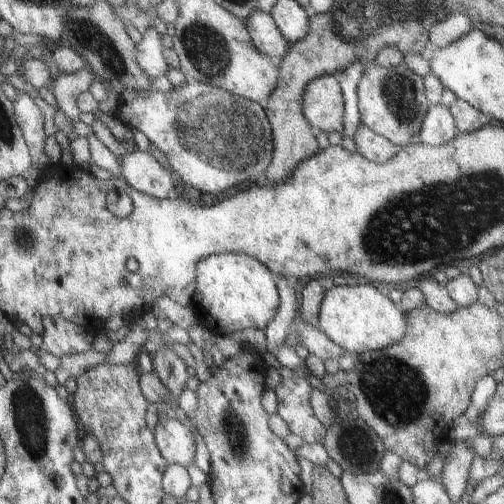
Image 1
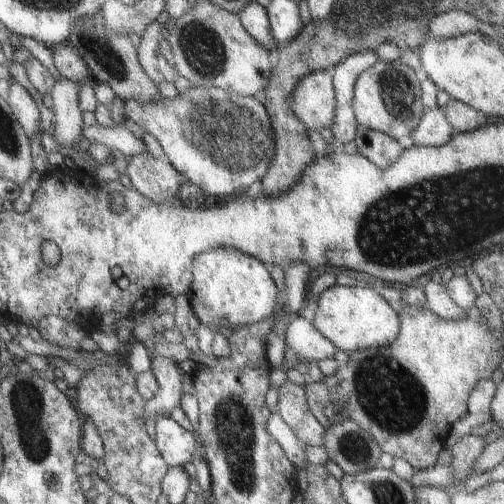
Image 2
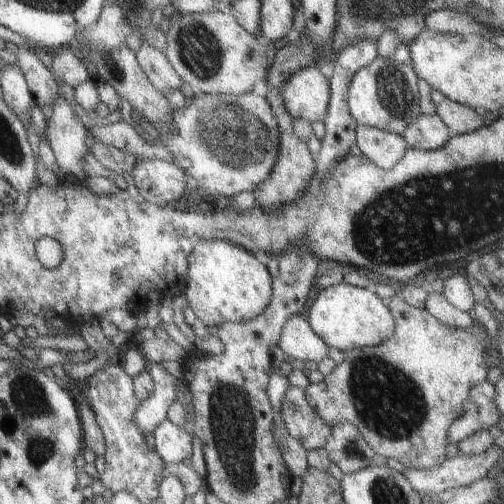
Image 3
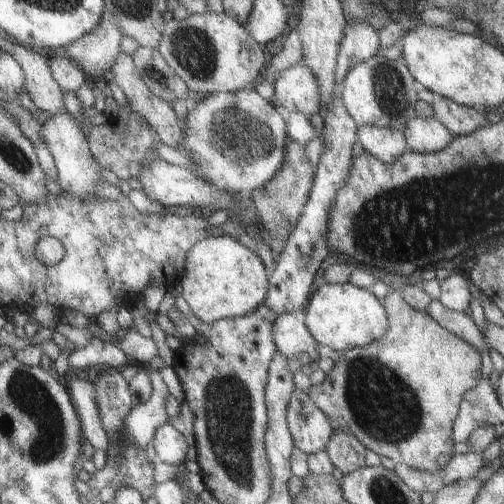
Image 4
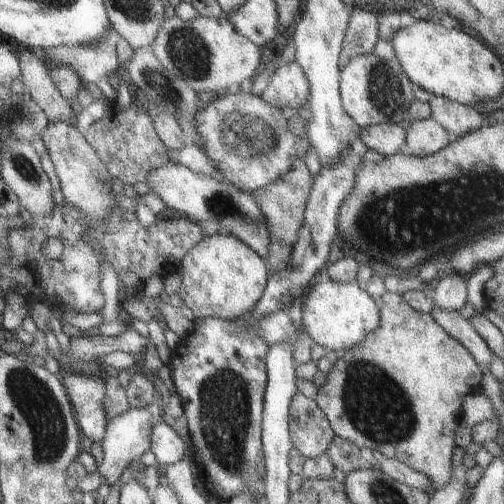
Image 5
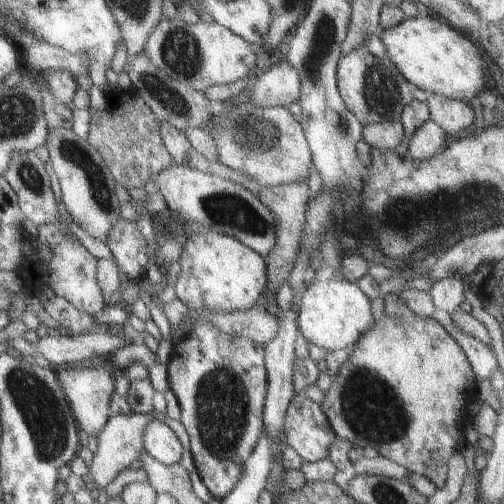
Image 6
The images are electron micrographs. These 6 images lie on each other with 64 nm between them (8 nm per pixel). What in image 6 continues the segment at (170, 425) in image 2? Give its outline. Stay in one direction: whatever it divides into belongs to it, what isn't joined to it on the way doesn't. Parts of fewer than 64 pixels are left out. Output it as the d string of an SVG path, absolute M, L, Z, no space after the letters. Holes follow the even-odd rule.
M155 418L145 428L143 444L145 444L143 452L147 452L155 462L159 462L163 466L177 464L183 454L181 444L179 444L177 436L173 434L173 430L169 430L163 422L159 422Z

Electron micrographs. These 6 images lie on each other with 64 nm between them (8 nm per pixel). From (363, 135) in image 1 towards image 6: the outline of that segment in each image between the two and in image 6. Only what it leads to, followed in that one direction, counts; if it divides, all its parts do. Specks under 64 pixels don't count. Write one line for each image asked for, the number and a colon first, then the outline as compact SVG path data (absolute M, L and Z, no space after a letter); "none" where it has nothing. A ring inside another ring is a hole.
2: M357 126L355 146L363 158L367 158L369 162L373 162L379 168L387 168L401 156L405 142L397 142L395 138L375 132L371 128Z
3: M369 126L355 128L355 144L365 158L375 162L383 170L389 170L407 150L403 136Z
4: M359 126L357 142L363 146L367 154L371 154L371 158L377 158L383 164L391 164L395 158L407 152L407 142L401 130Z
5: M375 124L361 128L357 138L367 146L367 150L375 150L375 154L389 158L403 152L405 128L399 124Z
6: M399 120L395 122L381 122L381 124L369 124L363 126L363 138L367 146L383 150L383 152L393 152L401 140L403 140L403 124Z

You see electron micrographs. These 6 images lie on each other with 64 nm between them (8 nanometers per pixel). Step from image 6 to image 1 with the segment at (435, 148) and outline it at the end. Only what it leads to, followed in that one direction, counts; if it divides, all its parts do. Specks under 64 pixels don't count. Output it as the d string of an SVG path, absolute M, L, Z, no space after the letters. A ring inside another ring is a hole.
M435 104L429 106L421 130L417 132L417 136L411 138L411 144L431 144L431 146L441 146L445 142L449 142L451 138L455 138L459 134L459 130L455 128L455 120L449 112L449 106L443 104Z

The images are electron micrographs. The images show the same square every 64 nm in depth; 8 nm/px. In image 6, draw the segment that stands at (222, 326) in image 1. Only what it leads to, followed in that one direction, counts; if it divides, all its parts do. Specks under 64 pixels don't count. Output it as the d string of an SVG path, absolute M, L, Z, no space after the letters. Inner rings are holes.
M191 232L189 236L191 236L189 244L183 246L181 256L177 260L181 270L179 270L179 276L173 282L175 296L193 312L213 310L213 312L221 312L221 314L231 314L231 312L241 312L241 310L249 310L251 306L255 306L257 300L267 290L265 258L261 254L253 252L251 248L247 248L245 244L241 244L239 240L231 238L231 236L223 236L223 234L217 234L217 232L203 232L203 234Z

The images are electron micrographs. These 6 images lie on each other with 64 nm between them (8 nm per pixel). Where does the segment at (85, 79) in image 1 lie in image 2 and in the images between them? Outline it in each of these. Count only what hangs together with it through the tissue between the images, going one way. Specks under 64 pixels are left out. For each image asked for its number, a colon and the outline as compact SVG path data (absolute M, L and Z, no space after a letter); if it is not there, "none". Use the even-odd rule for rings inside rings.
2: M57 80L53 88L49 90L51 96L51 110L53 110L53 138L59 146L73 148L73 144L81 138L83 122L81 122L81 110L77 104L77 94L81 90L83 82L71 82L71 80Z

